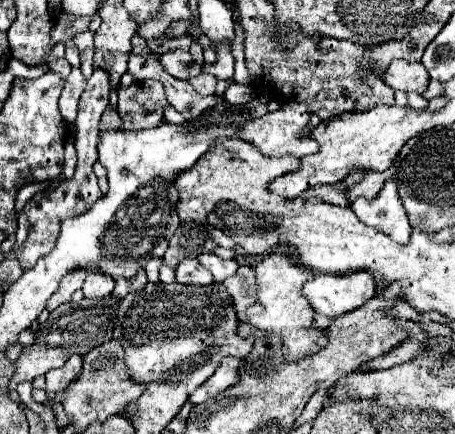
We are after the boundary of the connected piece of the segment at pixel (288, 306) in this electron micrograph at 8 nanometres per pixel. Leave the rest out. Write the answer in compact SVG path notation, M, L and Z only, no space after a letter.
M281 244L275 250L271 250L271 254L267 254L261 264L255 266L257 270L257 284L259 284L259 302L263 304L263 314L251 316L249 324L265 330L265 332L273 332L283 340L283 350L287 350L287 362L295 362L295 358L303 358L309 354L319 352L323 346L327 346L327 338L321 330L313 328L313 318L315 318L315 310L311 308L311 304L307 302L307 298L303 296L303 286L307 280L313 280L313 272L297 262L291 260L291 256L287 254L287 246Z

